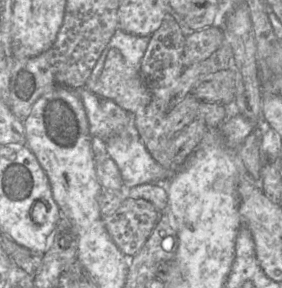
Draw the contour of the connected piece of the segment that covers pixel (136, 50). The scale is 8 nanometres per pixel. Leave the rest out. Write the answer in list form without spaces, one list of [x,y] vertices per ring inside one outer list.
[[[117,28],[98,58],[84,88],[89,91],[91,90],[91,86],[99,78],[103,71],[106,57],[111,49],[119,50],[125,62],[139,70],[140,63],[147,49],[149,40],[149,36],[137,36]]]

